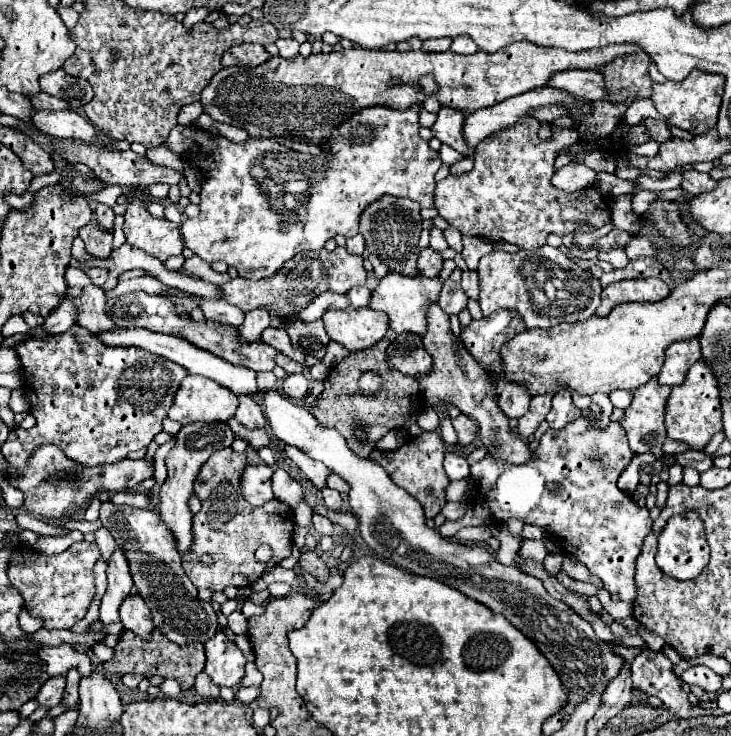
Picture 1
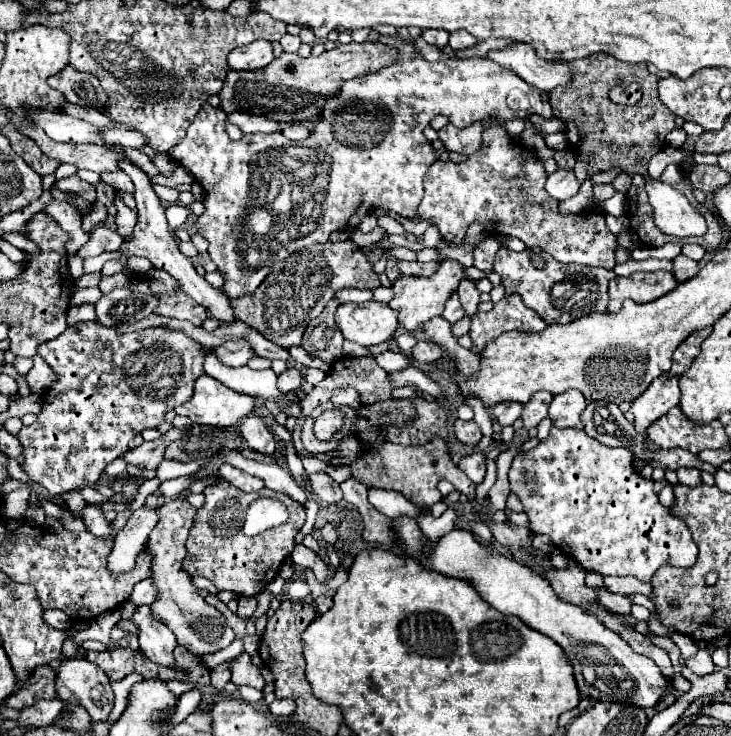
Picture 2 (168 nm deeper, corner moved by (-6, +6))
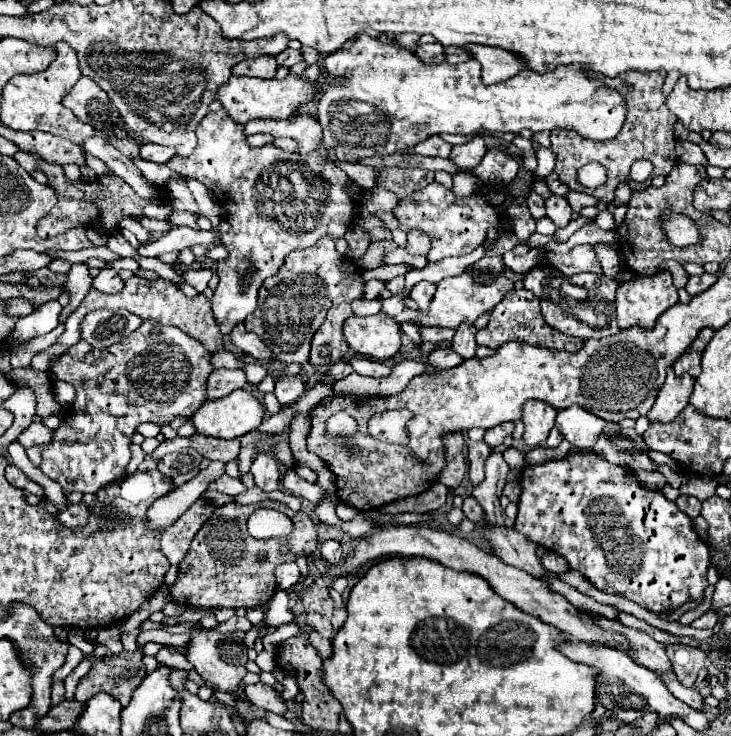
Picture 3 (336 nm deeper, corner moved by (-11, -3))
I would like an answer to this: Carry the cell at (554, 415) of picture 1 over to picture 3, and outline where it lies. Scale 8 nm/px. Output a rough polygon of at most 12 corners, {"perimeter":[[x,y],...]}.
{"perimeter":[[579,405],[557,411],[555,427],[577,449],[591,449],[603,419]]}

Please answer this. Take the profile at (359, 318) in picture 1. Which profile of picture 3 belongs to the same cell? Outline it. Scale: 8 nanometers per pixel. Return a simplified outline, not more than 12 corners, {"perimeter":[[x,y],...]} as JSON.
{"perimeter":[[387,313],[343,323],[355,353],[391,359],[401,327]]}

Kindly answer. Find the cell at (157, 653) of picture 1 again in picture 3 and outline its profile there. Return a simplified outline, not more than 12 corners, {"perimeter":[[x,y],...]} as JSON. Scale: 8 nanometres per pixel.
{"perimeter":[[139,651],[93,661],[75,701],[99,691],[123,707],[145,675]]}

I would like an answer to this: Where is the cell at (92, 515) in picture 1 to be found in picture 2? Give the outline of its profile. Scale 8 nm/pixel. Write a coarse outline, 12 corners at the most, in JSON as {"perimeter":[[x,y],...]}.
{"perimeter":[[123,458],[113,460],[105,469],[111,479],[127,476]]}

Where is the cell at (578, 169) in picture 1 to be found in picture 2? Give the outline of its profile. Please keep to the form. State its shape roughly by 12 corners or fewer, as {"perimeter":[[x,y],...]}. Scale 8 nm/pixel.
{"perimeter":[[556,170],[546,192],[558,202],[572,198],[580,184],[572,170]]}

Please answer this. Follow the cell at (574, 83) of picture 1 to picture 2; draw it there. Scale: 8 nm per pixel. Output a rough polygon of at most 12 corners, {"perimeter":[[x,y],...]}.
{"perimeter":[[530,44],[486,54],[542,92],[570,82],[564,60],[538,58]]}

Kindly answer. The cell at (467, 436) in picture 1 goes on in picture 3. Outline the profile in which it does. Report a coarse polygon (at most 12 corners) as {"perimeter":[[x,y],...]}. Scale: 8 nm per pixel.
{"perimeter":[[467,441],[471,483],[483,481],[483,463],[491,447]]}

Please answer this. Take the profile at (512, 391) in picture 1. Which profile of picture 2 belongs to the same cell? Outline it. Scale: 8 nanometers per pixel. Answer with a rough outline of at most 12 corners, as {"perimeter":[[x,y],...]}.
{"perimeter":[[502,402],[492,408],[500,426],[520,418],[522,404]]}

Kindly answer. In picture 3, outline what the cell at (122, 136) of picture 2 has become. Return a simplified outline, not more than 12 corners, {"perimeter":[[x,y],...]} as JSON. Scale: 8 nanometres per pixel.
{"perimeter":[[143,143],[141,157],[167,163],[175,151],[171,147]]}

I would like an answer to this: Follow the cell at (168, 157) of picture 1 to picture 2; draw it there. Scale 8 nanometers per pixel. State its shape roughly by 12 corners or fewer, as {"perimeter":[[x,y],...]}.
{"perimeter":[[178,166],[170,178],[162,178],[162,184],[176,188],[178,184],[192,184],[190,172]]}

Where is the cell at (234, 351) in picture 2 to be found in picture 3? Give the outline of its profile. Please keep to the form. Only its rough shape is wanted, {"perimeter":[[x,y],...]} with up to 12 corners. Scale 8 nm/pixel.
{"perimeter":[[215,369],[207,397],[219,399],[247,383],[241,369]]}

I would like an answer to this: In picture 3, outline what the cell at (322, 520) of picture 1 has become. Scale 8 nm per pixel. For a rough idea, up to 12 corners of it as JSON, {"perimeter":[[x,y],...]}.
{"perimeter":[[325,541],[321,555],[329,563],[343,557],[339,541]]}

